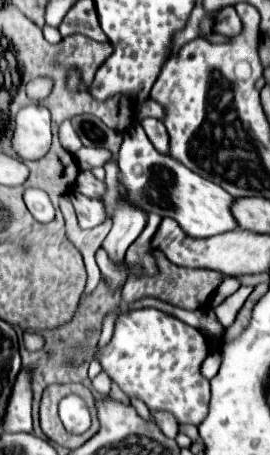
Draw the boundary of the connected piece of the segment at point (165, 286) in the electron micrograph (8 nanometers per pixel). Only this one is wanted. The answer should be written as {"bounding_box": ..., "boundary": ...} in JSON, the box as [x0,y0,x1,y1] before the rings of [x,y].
{"bounding_box":[124,250,222,310],"boundary":[[[156,250],[156,260],[160,266],[160,272],[152,278],[128,278],[128,282],[124,284],[124,304],[132,304],[140,298],[160,298],[162,302],[168,302],[172,306],[184,308],[184,310],[198,310],[198,308],[206,308],[212,292],[220,286],[222,282],[222,274],[214,272],[214,270],[202,270],[202,268],[182,268],[176,266],[172,262],[168,262],[168,258]]]}

